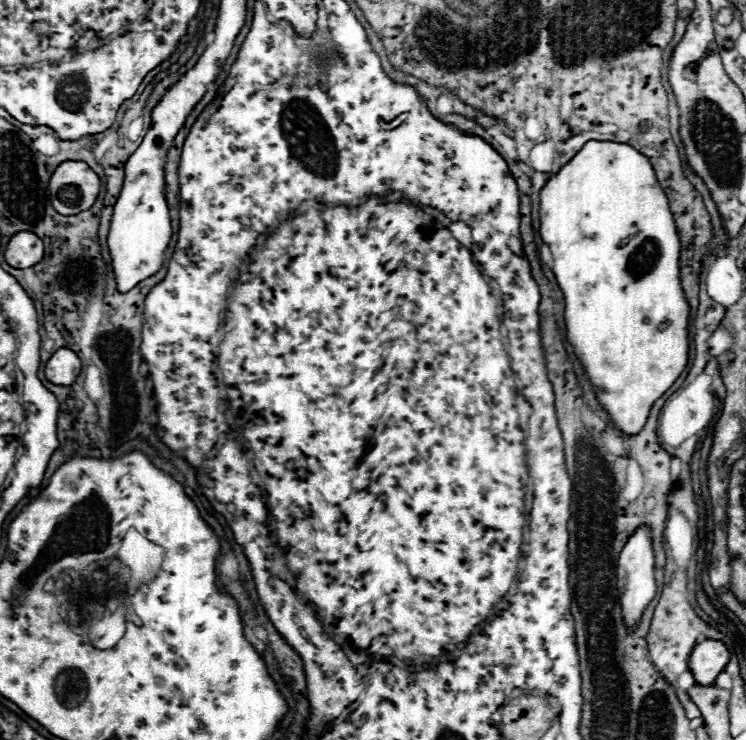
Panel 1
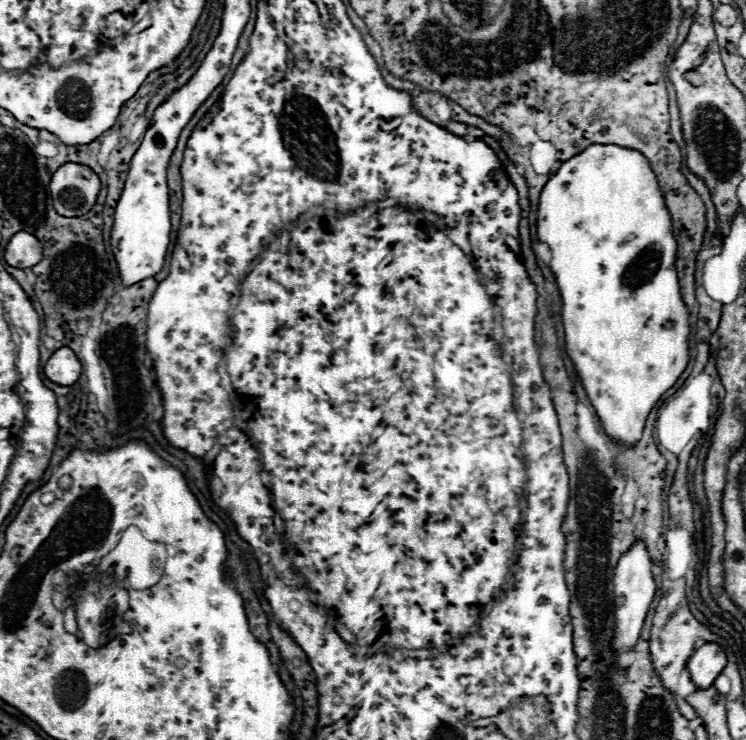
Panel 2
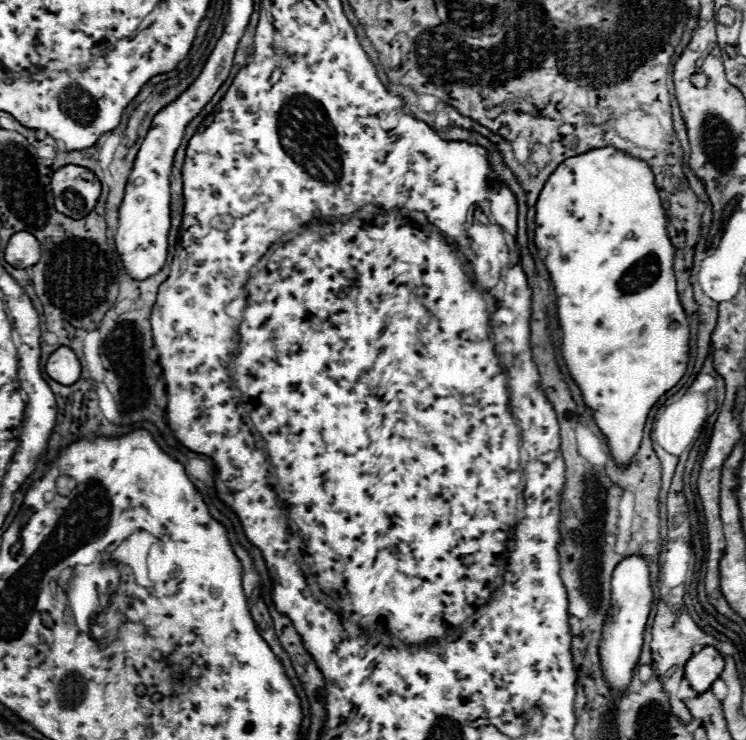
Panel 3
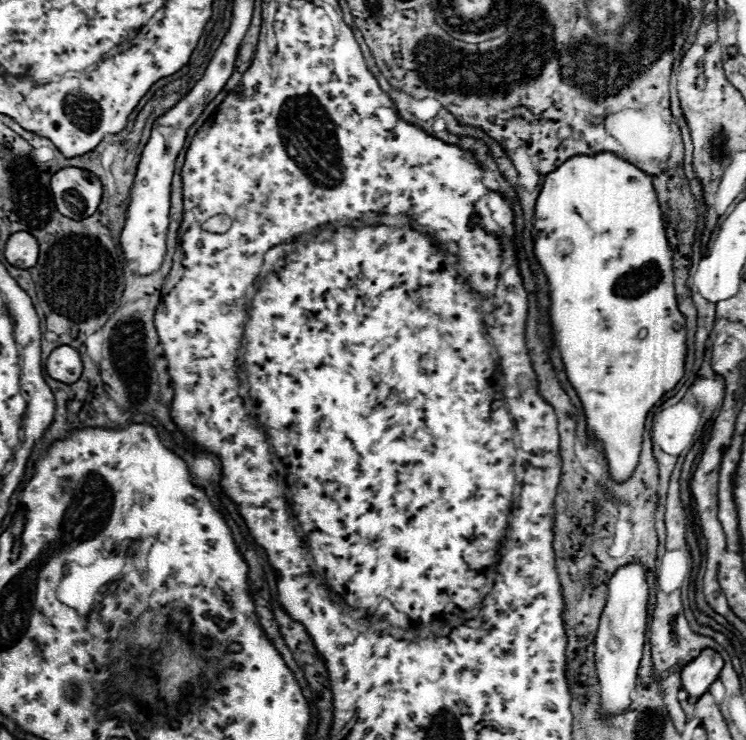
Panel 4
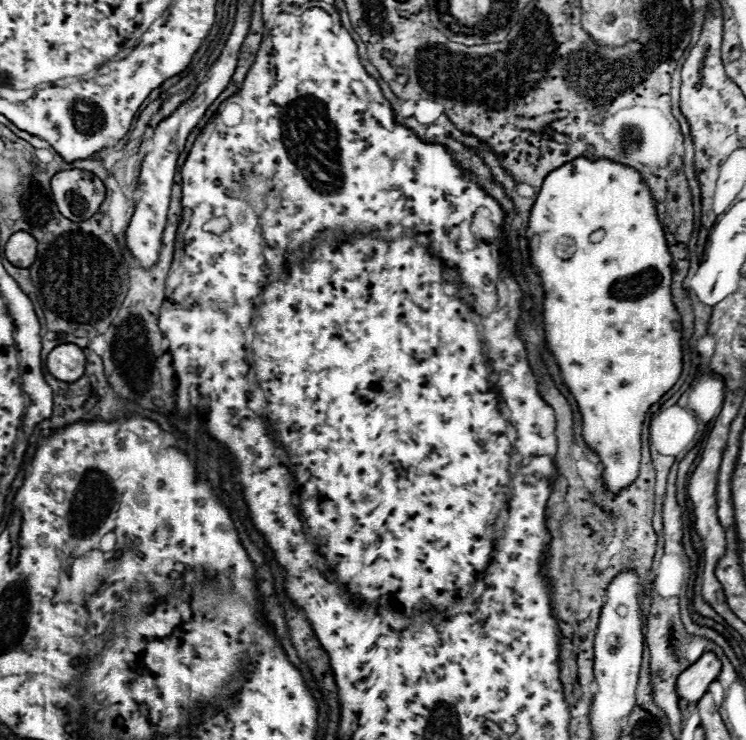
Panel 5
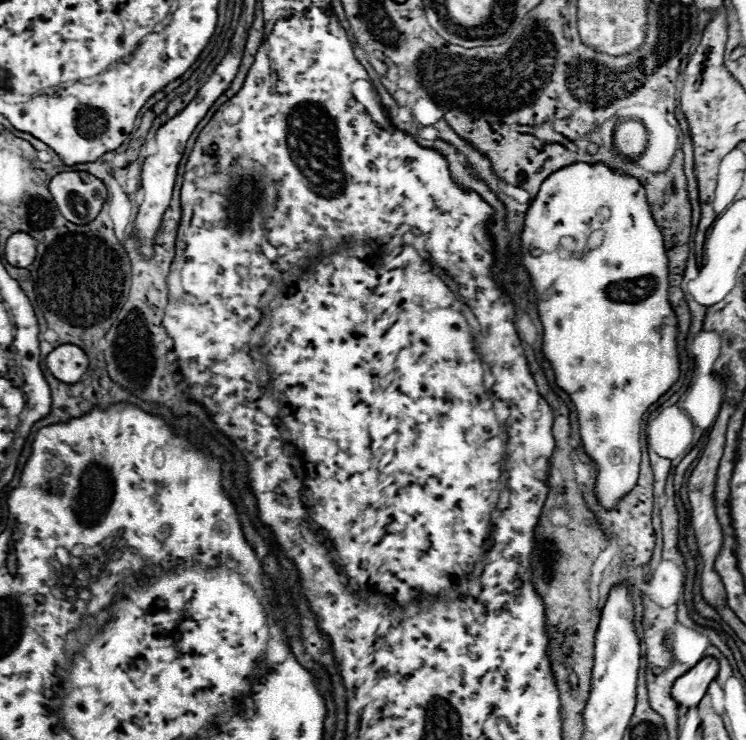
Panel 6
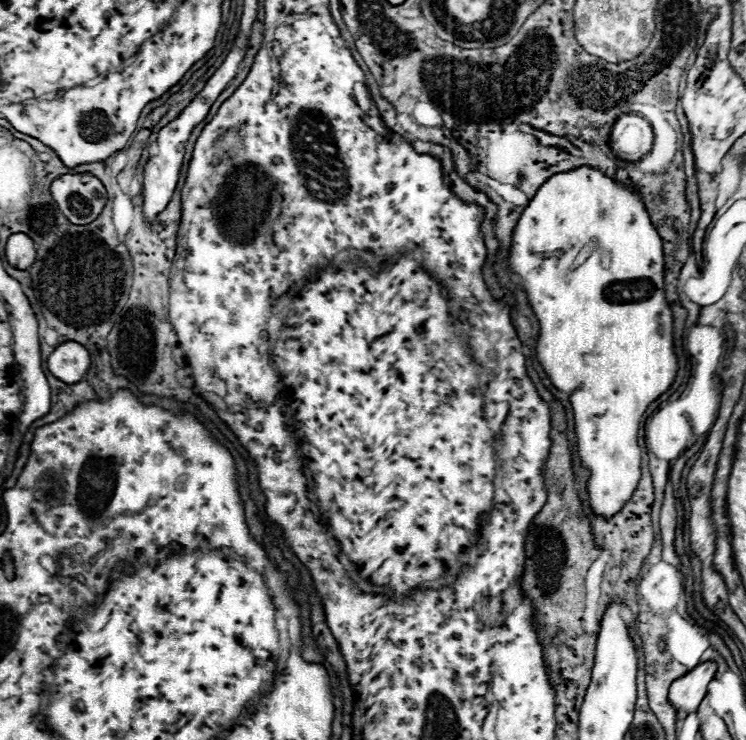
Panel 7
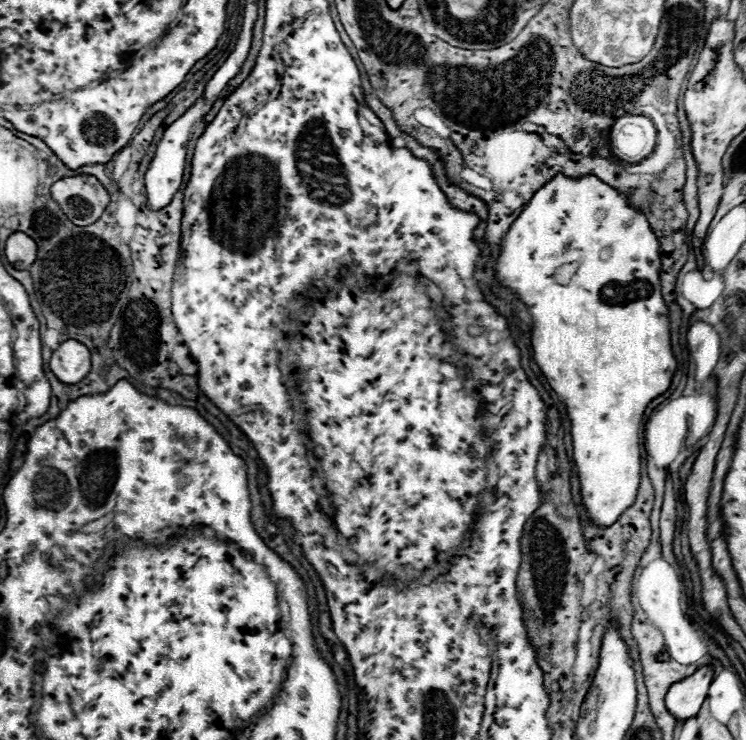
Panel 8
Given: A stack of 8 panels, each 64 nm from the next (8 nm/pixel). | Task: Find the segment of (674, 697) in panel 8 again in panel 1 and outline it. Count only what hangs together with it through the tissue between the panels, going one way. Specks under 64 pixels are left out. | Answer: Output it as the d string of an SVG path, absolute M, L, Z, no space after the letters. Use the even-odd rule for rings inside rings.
M704 640L702 644L694 646L690 654L690 672L696 678L696 684L710 686L714 684L716 676L724 670L730 660L728 648L720 640Z

